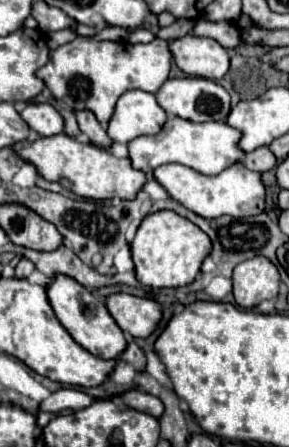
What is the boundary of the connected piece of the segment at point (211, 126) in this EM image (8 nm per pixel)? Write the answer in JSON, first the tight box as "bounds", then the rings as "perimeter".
{"bounds":[129,118,245,176],"perimeter":[[[169,118],[167,124],[161,128],[155,136],[139,136],[131,140],[129,144],[129,158],[133,162],[133,168],[141,172],[153,172],[155,168],[163,164],[183,164],[189,166],[201,174],[215,176],[223,172],[225,168],[237,164],[243,160],[245,152],[239,148],[241,132],[237,128],[231,128],[225,122],[207,122],[207,124],[195,124],[183,118]]]}

